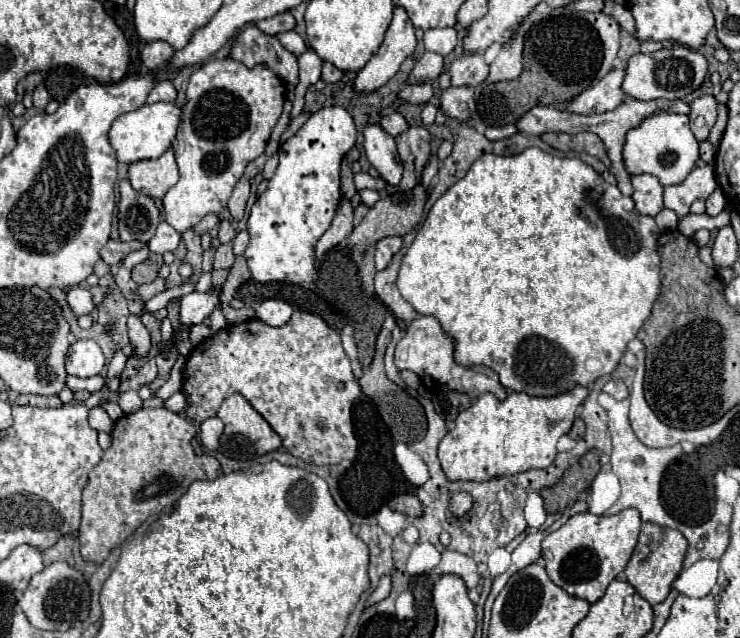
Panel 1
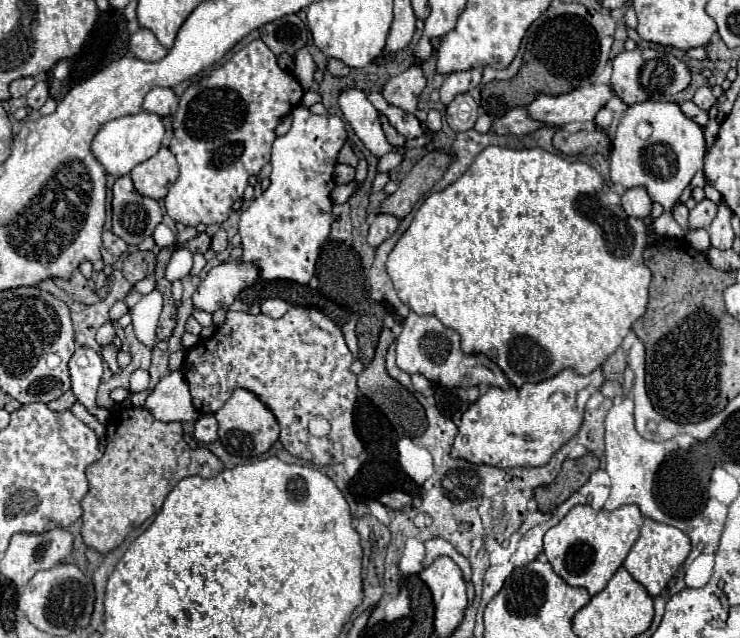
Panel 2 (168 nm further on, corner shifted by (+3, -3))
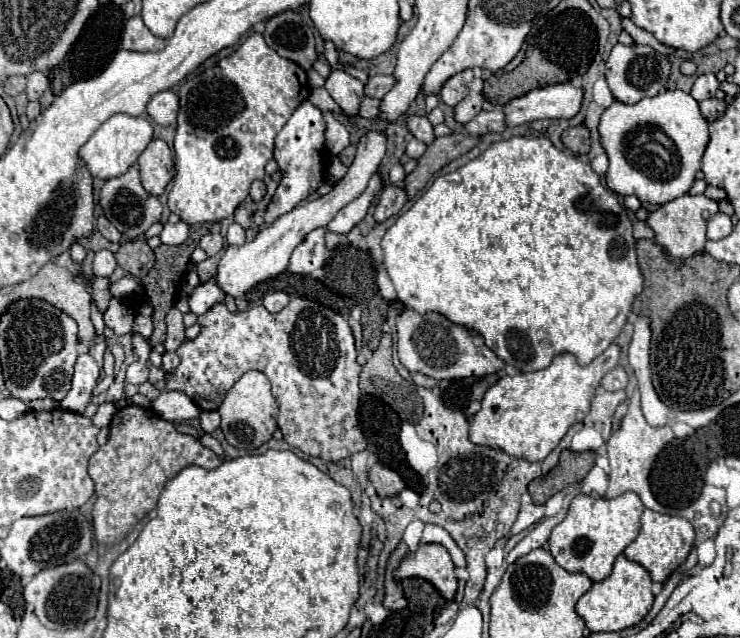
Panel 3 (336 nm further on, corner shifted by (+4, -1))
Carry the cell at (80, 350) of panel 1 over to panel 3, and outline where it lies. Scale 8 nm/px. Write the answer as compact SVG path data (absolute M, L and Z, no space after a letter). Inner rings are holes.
M80 353L74 365L72 387L68 395L60 401L60 407L74 413L84 413L86 405L92 399L92 389L96 387L98 377L100 377L100 367L96 365L94 357L90 353Z

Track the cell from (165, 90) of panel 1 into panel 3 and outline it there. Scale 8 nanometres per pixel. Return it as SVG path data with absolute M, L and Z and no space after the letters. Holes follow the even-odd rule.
M170 89L158 91L148 101L146 111L158 125L172 125L176 121L176 113L178 113L178 95Z

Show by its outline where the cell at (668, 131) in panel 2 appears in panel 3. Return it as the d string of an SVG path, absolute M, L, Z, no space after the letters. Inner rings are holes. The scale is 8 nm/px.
M674 89L674 91L662 91L656 97L644 97L636 105L626 105L620 101L614 101L600 119L600 137L602 147L608 153L610 167L606 173L608 187L618 195L636 195L642 203L652 205L664 205L680 195L684 195L692 183L694 175L700 171L700 159L708 145L708 123L700 115L698 103L692 95Z

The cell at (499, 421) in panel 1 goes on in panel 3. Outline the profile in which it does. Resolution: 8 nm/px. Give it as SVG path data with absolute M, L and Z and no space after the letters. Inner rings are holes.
M612 343L586 367L578 365L574 355L562 353L554 357L546 369L500 377L498 383L486 391L480 409L470 417L470 441L474 445L502 449L506 455L532 463L544 461L568 429L588 415L594 391L598 389L600 379L618 365L618 355L620 349Z

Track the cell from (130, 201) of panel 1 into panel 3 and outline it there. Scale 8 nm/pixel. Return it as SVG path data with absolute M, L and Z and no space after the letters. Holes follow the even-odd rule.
M132 165L124 175L108 179L100 191L100 205L104 207L104 215L106 219L124 235L130 239L138 239L140 235L144 235L144 231L160 221L162 215L162 203L158 201L158 197L150 195L144 191L142 183L140 183L140 173L138 167Z

